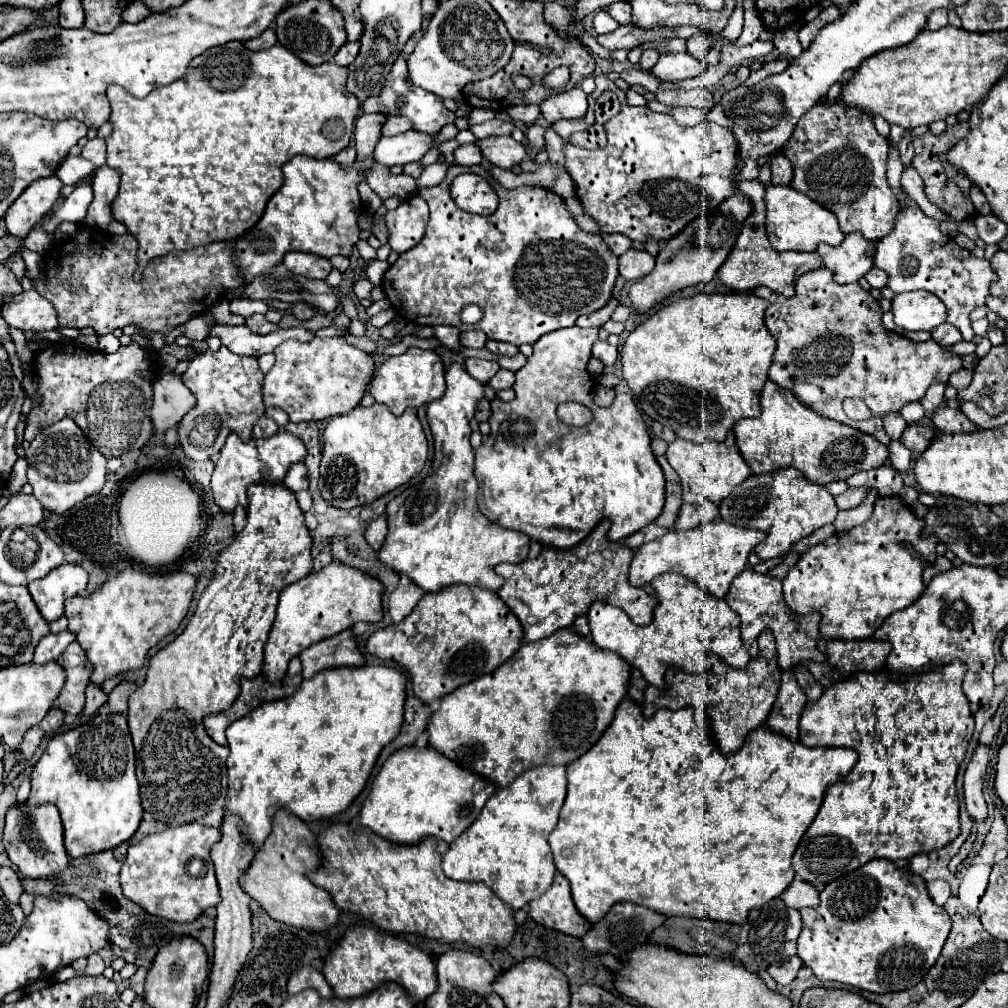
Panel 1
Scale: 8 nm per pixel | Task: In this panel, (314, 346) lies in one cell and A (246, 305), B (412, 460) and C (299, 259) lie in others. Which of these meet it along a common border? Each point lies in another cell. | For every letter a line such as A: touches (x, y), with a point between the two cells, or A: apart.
A: apart
B: touches (345, 413)
C: apart

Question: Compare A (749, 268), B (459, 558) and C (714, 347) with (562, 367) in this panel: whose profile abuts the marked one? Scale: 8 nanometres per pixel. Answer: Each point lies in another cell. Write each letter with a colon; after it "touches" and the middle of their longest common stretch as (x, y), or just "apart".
A: apart
B: touches (483, 513)
C: touches (637, 403)

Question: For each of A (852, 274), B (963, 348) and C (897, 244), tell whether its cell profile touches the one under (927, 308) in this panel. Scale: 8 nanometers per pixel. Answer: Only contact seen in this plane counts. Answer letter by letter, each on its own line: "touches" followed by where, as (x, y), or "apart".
A: apart
B: apart
C: touches (933, 294)

